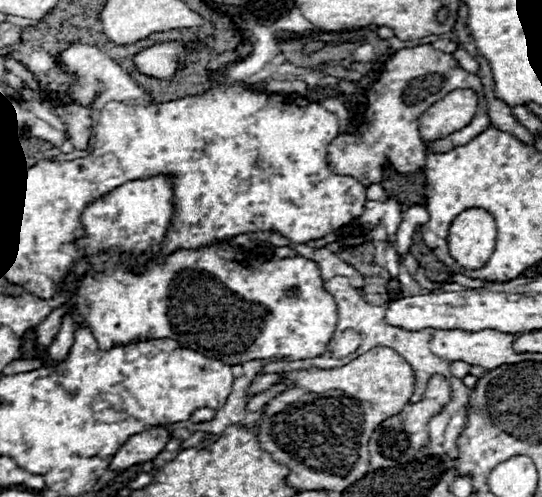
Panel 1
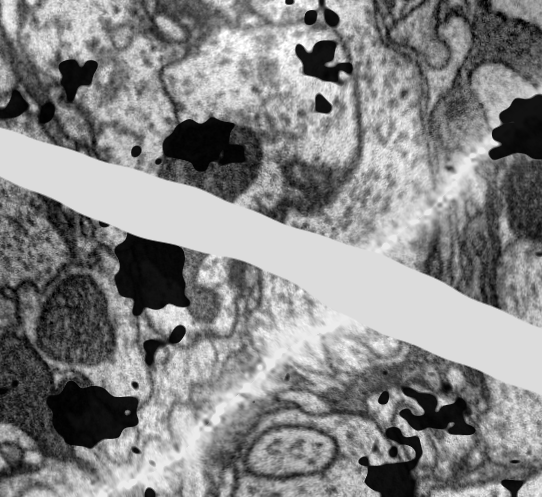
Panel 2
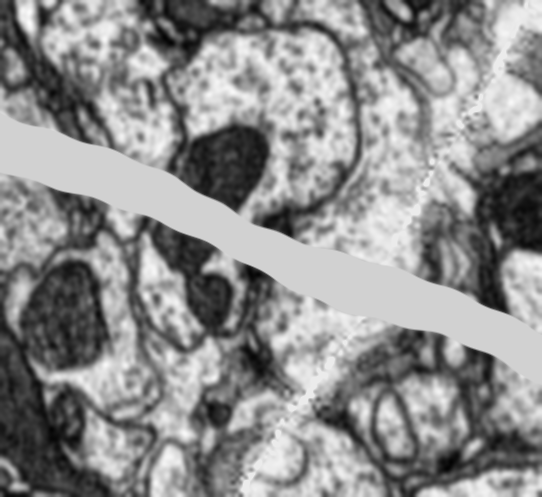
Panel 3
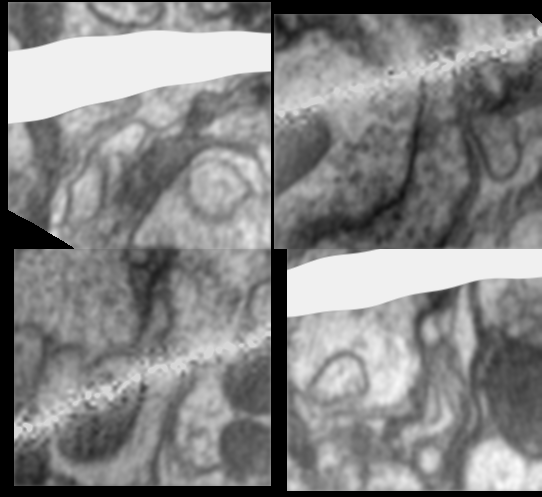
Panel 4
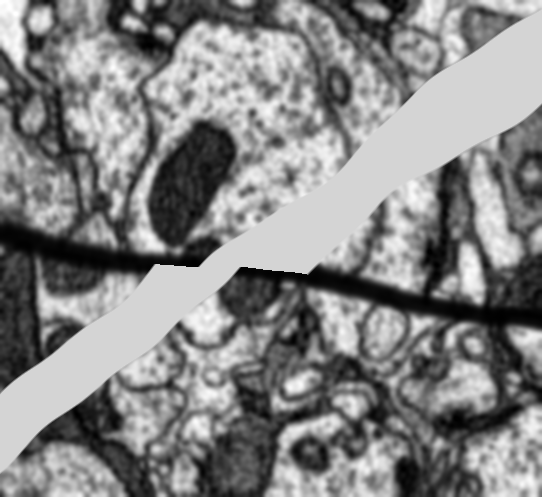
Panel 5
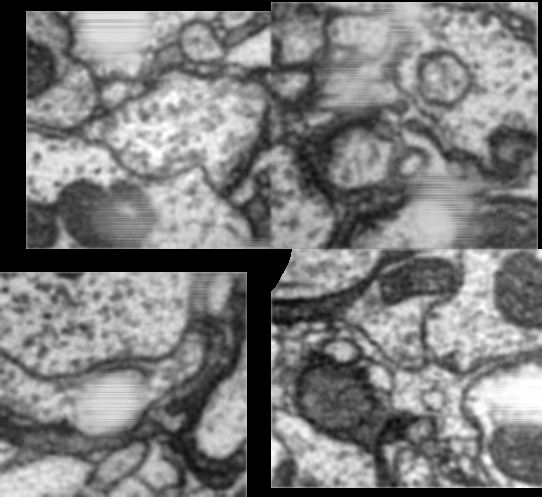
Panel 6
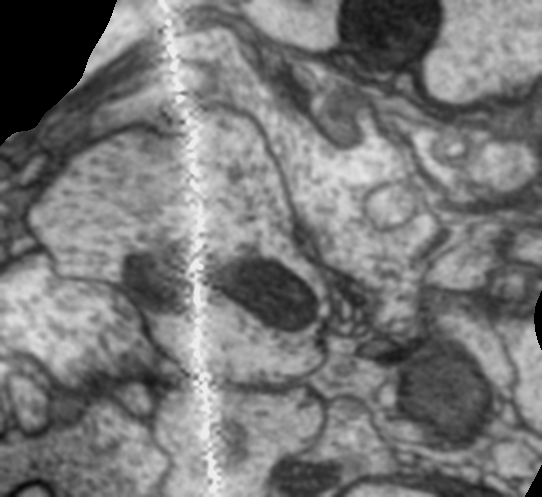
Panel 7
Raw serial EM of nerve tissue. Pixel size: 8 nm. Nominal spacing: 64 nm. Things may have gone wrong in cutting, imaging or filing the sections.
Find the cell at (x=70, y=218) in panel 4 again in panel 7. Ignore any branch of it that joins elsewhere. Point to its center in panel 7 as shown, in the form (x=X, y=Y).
(x=402, y=426)

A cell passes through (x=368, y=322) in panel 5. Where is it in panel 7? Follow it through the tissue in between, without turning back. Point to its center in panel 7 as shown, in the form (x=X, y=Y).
(x=390, y=206)

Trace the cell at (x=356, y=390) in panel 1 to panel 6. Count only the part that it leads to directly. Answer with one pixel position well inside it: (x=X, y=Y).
(x=514, y=296)

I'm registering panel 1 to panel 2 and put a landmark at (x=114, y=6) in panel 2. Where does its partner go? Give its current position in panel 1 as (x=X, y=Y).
(x=40, y=402)

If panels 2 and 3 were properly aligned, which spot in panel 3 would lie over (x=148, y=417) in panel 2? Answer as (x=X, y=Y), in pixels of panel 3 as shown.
(x=159, y=422)

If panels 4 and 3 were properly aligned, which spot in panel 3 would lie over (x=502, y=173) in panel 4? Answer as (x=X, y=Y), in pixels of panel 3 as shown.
(x=446, y=90)

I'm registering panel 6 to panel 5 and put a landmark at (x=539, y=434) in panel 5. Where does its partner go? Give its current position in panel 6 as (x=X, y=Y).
(x=292, y=221)

